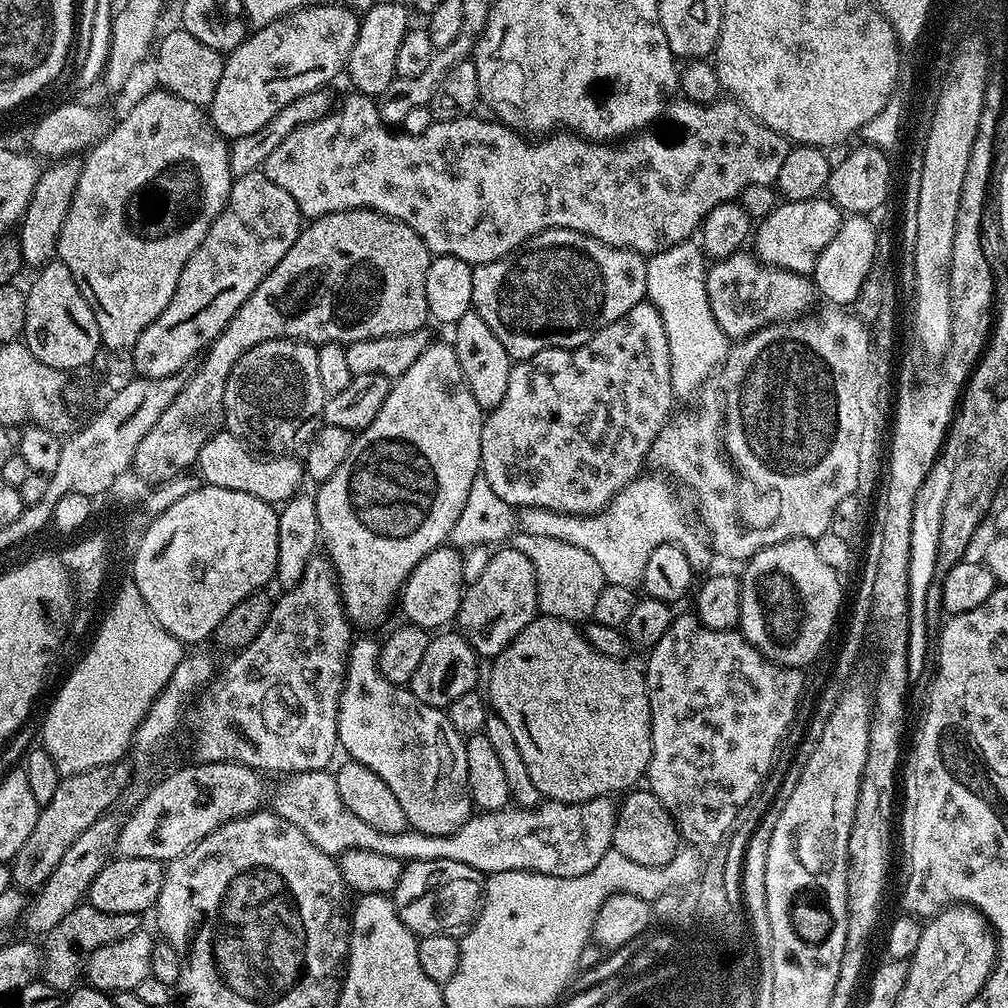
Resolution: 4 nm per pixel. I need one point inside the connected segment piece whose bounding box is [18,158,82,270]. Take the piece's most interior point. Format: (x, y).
(41, 226)

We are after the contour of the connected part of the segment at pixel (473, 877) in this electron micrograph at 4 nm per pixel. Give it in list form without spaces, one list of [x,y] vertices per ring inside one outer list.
[[[409,860],[398,878],[398,886],[390,893],[402,922],[417,937],[430,934],[446,934],[462,937],[472,929],[472,923],[480,915],[480,905],[484,899],[485,877],[462,862],[449,860]]]

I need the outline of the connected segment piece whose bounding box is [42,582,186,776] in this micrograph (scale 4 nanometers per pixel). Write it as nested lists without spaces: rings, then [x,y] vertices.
[[[125,582],[116,592],[112,609],[104,616],[88,653],[76,664],[76,669],[64,680],[56,701],[44,716],[42,747],[54,758],[54,766],[64,776],[73,776],[103,764],[115,764],[125,759],[128,748],[133,747],[138,726],[158,698],[160,691],[170,682],[170,674],[186,655],[179,640],[175,640],[150,614],[138,586]]]

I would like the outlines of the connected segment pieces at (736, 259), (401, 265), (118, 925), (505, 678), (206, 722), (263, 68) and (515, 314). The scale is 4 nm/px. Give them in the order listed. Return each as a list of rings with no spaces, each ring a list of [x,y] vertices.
[[[741,250],[713,261],[707,272],[707,297],[714,318],[729,339],[744,339],[758,329],[780,320],[795,319],[807,313],[816,299],[809,277],[765,264],[753,253]]]
[[[355,208],[349,212],[326,214],[305,223],[300,229],[294,246],[290,246],[290,250],[286,250],[286,258],[282,258],[282,262],[278,262],[278,266],[274,266],[274,270],[270,270],[270,274],[266,274],[264,281],[254,290],[254,294],[250,294],[250,298],[246,298],[246,302],[242,302],[242,306],[234,314],[234,318],[230,318],[230,322],[224,327],[222,334],[218,334],[215,342],[208,345],[202,359],[195,365],[195,368],[197,367],[196,373],[193,371],[189,375],[186,386],[172,399],[170,406],[166,406],[162,418],[158,418],[158,422],[154,422],[150,434],[146,434],[146,438],[142,438],[142,442],[138,442],[138,450],[134,454],[134,462],[132,463],[134,472],[137,472],[142,479],[149,480],[149,485],[155,486],[164,483],[165,480],[172,480],[175,476],[185,475],[195,465],[198,454],[202,454],[202,446],[206,446],[206,442],[210,442],[210,438],[217,436],[224,428],[224,395],[226,394],[226,378],[230,378],[230,370],[234,370],[238,358],[242,358],[242,354],[246,354],[246,350],[258,346],[262,342],[304,340],[307,344],[317,346],[322,344],[347,346],[370,338],[386,338],[387,336],[421,331],[425,327],[424,323],[429,323],[430,320],[426,306],[426,270],[430,270],[432,257],[433,253],[428,251],[426,242],[422,242],[422,238],[418,238],[418,234],[414,230],[410,230],[410,226],[385,216],[382,212],[375,212],[372,208]]]
[[[81,902],[54,930],[46,934],[48,940],[42,944],[42,979],[50,982],[54,990],[62,990],[68,994],[77,987],[81,979],[84,964],[102,946],[110,946],[110,942],[118,942],[122,938],[130,938],[130,934],[141,931],[142,922],[140,916],[134,914],[106,914],[98,910],[92,904]]]
[[[543,614],[537,615],[525,628],[516,635],[506,646],[506,650],[494,657],[491,661],[492,673],[488,676],[488,692],[486,700],[491,711],[510,726],[514,734],[514,742],[518,742],[518,750],[522,754],[522,762],[526,762],[526,770],[534,786],[538,786],[541,797],[567,804],[577,804],[593,800],[599,796],[611,797],[612,792],[627,793],[635,789],[636,784],[645,779],[648,763],[652,757],[652,715],[650,714],[650,698],[648,697],[648,682],[643,671],[640,672],[634,665],[628,664],[627,659],[615,660],[606,654],[598,654],[596,647],[584,637],[583,631],[573,621],[554,618]]]
[[[317,554],[310,558],[310,562],[306,562],[306,571],[302,574],[302,582],[298,582],[298,586],[281,591],[275,597],[272,609],[270,610],[270,618],[266,618],[266,626],[262,626],[262,630],[258,630],[258,634],[250,641],[244,648],[239,649],[235,653],[236,656],[224,668],[224,673],[217,675],[212,683],[200,693],[198,699],[194,704],[194,712],[196,708],[196,756],[195,759],[201,764],[209,764],[209,762],[234,762],[235,764],[244,764],[248,768],[254,768],[261,774],[269,774],[268,772],[280,772],[279,774],[291,774],[294,772],[323,772],[329,767],[328,763],[335,758],[336,752],[338,753],[338,745],[340,742],[340,735],[338,734],[338,718],[340,717],[340,695],[344,689],[344,674],[348,671],[348,653],[352,651],[354,643],[353,625],[350,623],[348,615],[344,612],[344,603],[340,601],[340,586],[336,583],[336,572],[332,569],[332,562],[328,559],[327,555]]]
[[[314,2],[309,8],[299,8],[296,12],[289,12],[287,16],[278,18],[269,24],[259,25],[253,34],[245,35],[245,38],[234,51],[227,53],[224,61],[224,69],[222,70],[222,78],[218,78],[218,90],[214,94],[210,105],[210,119],[213,126],[225,138],[235,138],[242,134],[254,134],[254,130],[262,130],[262,126],[266,126],[266,122],[270,122],[270,118],[274,118],[274,114],[278,114],[278,110],[282,110],[282,106],[287,106],[289,102],[294,102],[294,98],[298,98],[302,94],[310,94],[310,90],[318,90],[319,88],[331,85],[332,79],[336,75],[345,71],[348,59],[350,58],[350,50],[354,50],[354,42],[358,38],[358,30],[360,29],[360,16],[353,9],[344,7],[343,3],[336,4],[320,4]]]
[[[551,228],[545,232],[539,232],[536,236],[531,236],[525,244],[520,245],[510,254],[506,254],[501,260],[477,264],[473,267],[472,308],[478,314],[482,314],[483,320],[486,321],[486,326],[490,326],[490,330],[494,330],[494,338],[498,338],[498,342],[502,342],[502,346],[506,346],[506,350],[511,354],[513,361],[528,360],[534,354],[551,348],[577,348],[585,344],[590,338],[594,338],[594,334],[598,334],[598,330],[602,330],[606,326],[610,326],[610,322],[622,318],[622,314],[629,312],[634,305],[641,303],[647,297],[647,265],[648,261],[641,253],[629,248],[615,248],[606,242],[598,242],[598,238],[590,238],[586,234],[578,234],[574,230]]]

